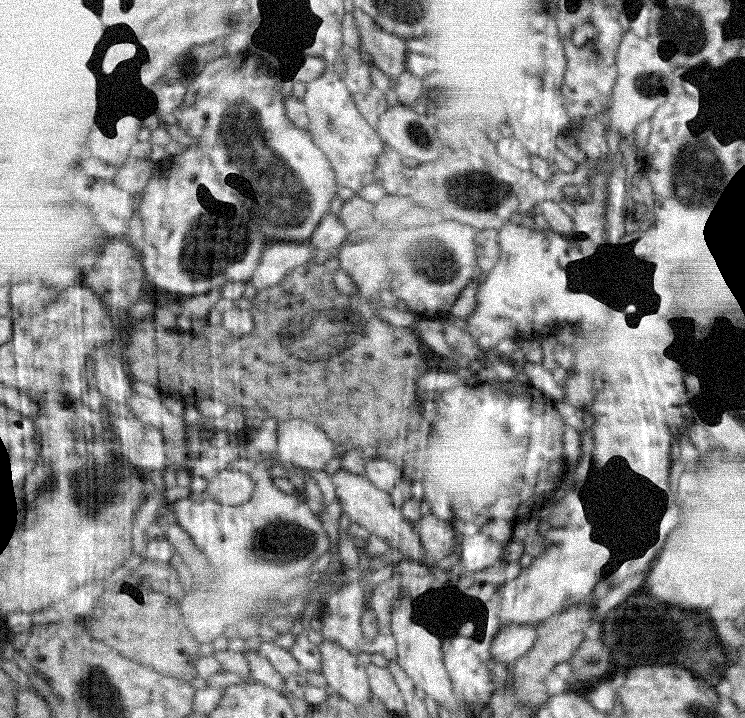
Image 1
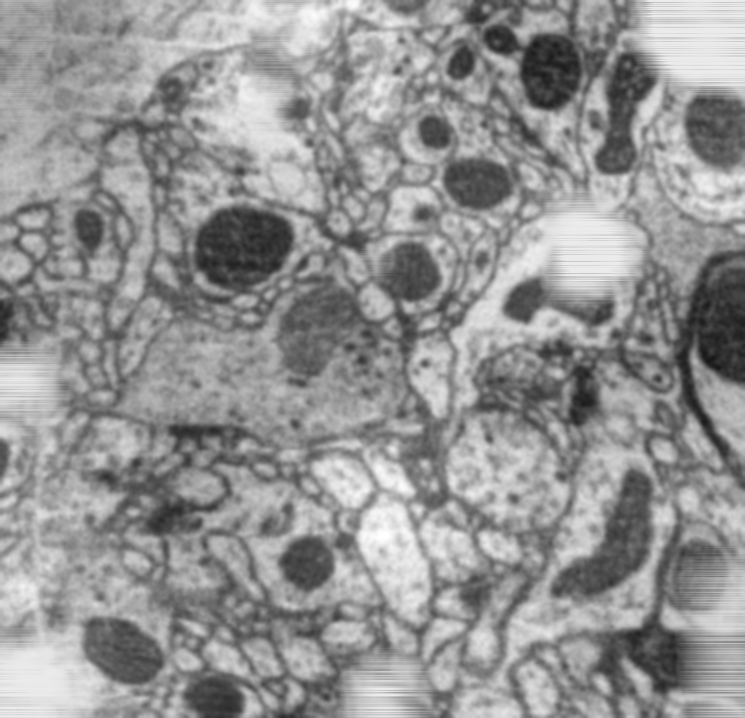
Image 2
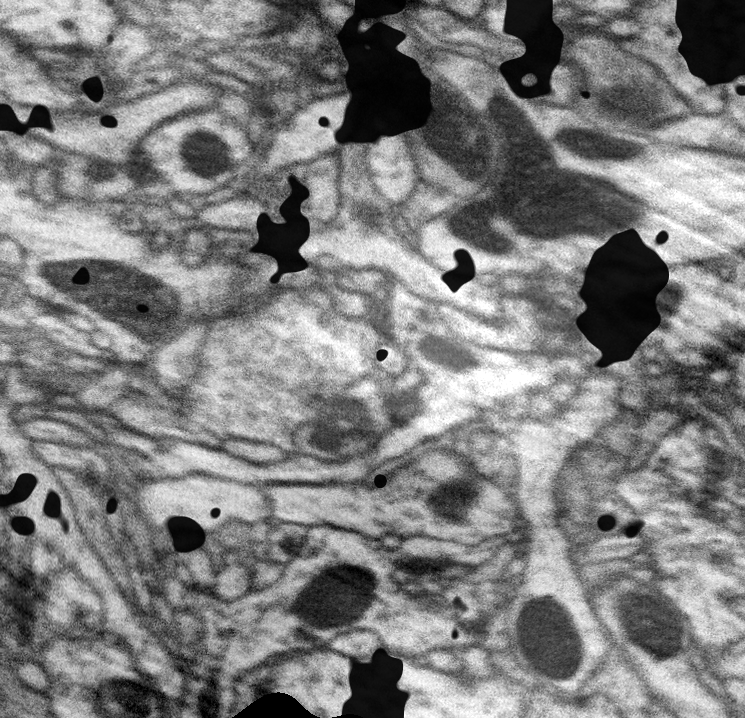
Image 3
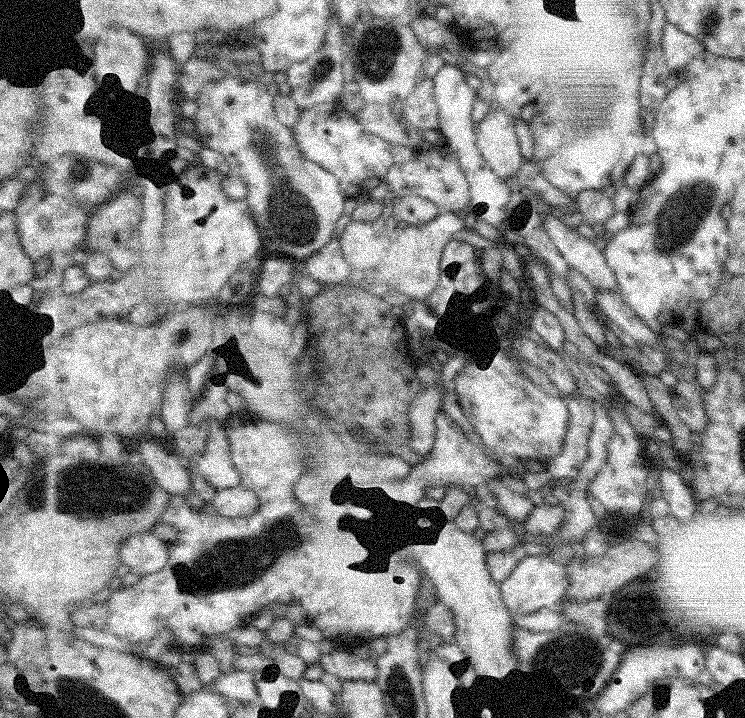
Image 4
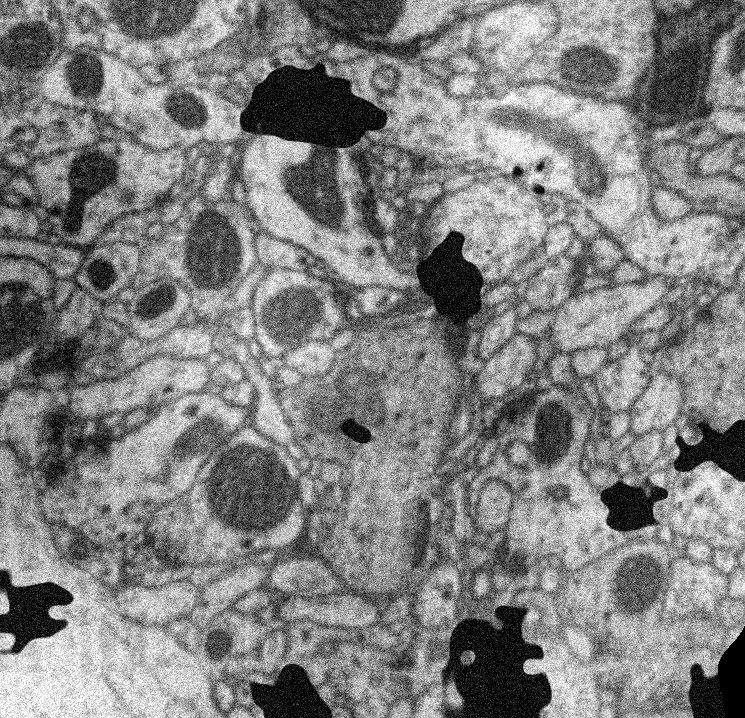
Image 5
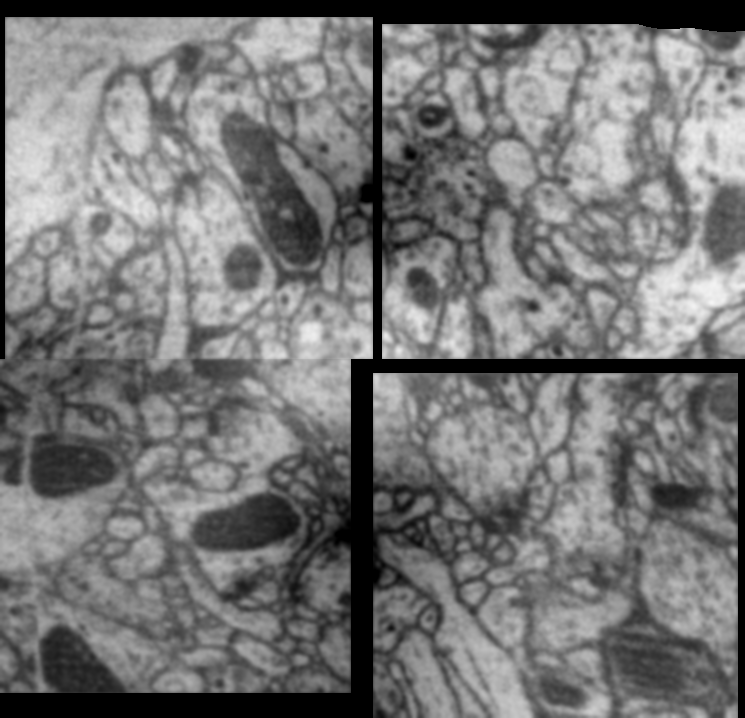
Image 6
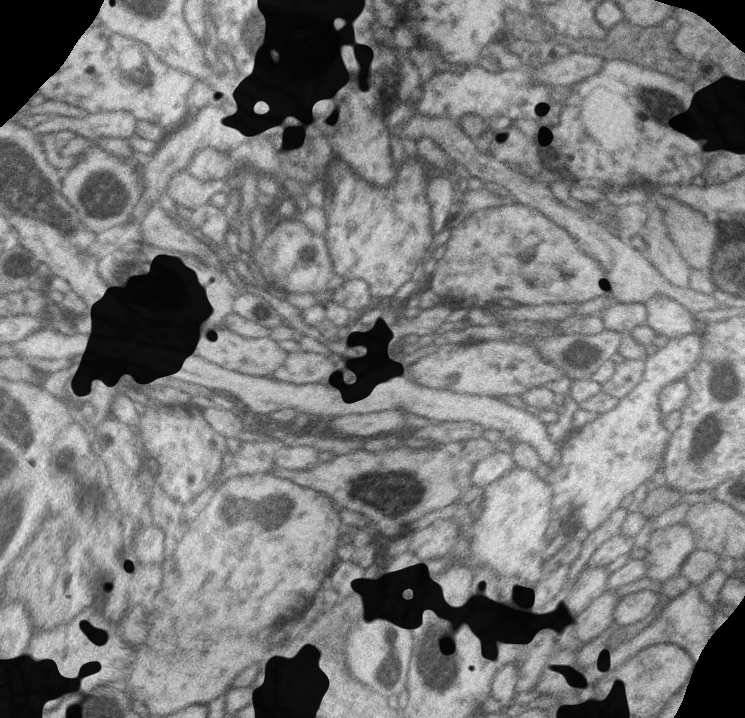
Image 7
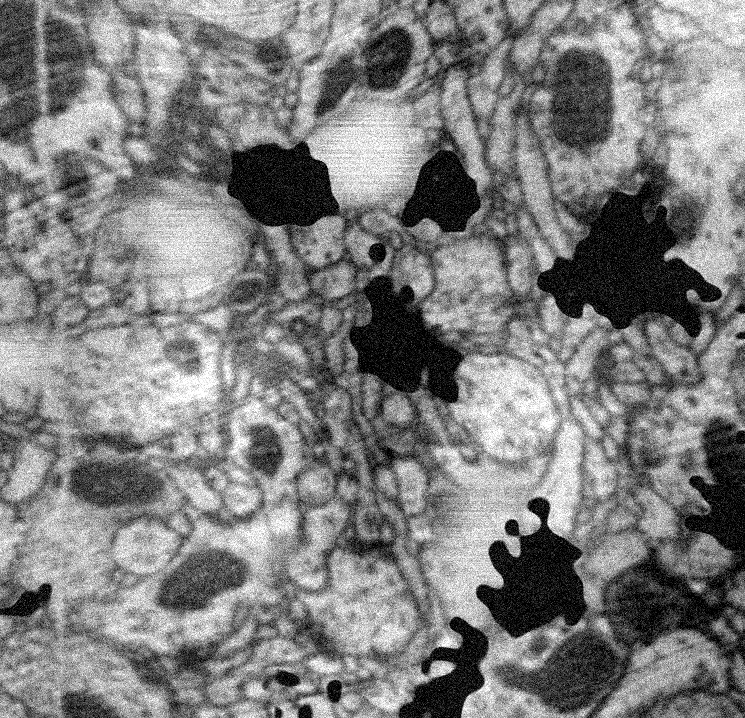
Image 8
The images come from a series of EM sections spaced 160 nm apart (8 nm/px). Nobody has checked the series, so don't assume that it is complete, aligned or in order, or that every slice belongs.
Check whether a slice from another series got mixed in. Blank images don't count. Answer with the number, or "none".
3

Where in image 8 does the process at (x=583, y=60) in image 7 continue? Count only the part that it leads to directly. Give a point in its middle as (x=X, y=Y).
(x=680, y=363)

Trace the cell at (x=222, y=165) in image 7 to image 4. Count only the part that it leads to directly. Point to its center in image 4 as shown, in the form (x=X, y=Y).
(x=489, y=197)

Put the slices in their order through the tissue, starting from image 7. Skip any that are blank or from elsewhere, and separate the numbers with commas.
7, 8, 4, 6, 1, 5, 2

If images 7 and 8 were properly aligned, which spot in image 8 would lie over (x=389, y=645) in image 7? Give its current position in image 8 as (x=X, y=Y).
(x=151, y=543)

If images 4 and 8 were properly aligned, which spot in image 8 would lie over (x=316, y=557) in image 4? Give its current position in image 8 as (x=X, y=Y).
(x=318, y=561)

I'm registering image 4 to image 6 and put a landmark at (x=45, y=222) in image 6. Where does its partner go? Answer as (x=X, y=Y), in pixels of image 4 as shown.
(x=17, y=180)

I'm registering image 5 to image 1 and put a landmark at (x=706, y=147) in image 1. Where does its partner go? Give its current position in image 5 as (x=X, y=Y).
(x=148, y=6)

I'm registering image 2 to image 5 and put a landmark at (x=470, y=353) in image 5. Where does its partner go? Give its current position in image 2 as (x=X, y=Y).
(x=376, y=449)

